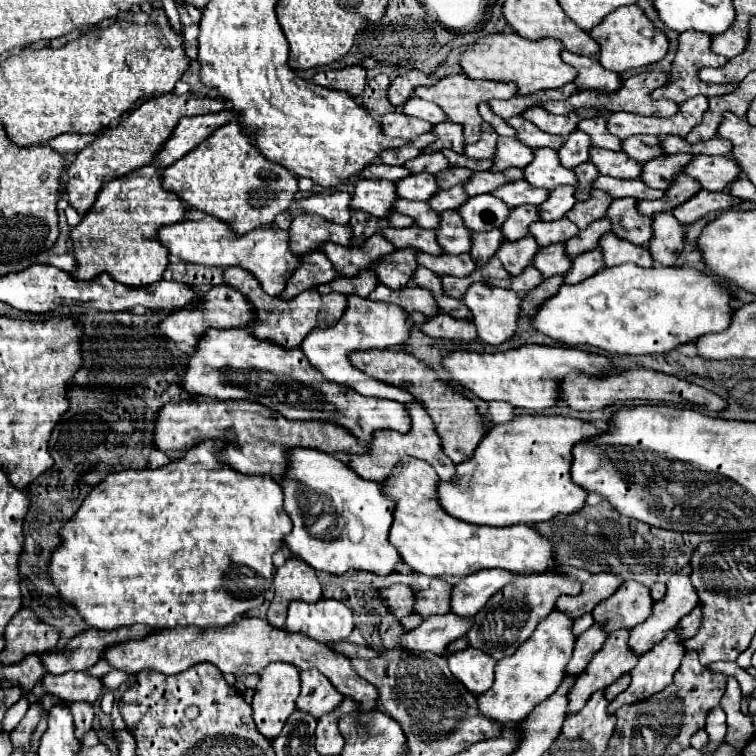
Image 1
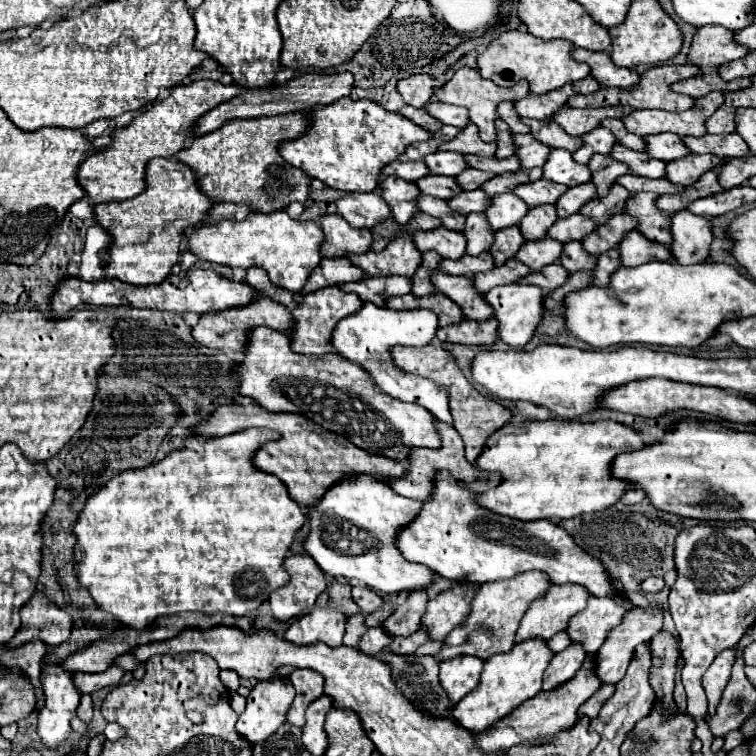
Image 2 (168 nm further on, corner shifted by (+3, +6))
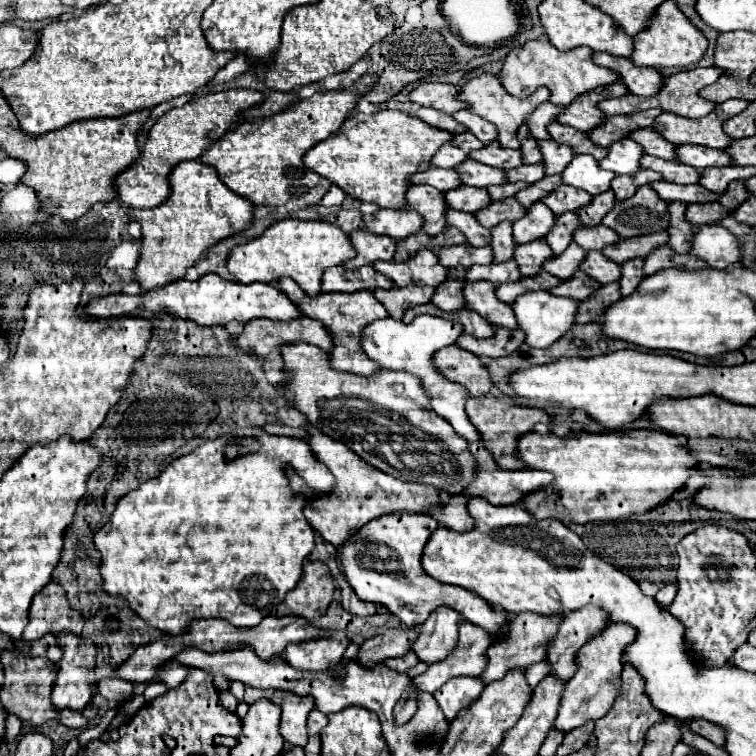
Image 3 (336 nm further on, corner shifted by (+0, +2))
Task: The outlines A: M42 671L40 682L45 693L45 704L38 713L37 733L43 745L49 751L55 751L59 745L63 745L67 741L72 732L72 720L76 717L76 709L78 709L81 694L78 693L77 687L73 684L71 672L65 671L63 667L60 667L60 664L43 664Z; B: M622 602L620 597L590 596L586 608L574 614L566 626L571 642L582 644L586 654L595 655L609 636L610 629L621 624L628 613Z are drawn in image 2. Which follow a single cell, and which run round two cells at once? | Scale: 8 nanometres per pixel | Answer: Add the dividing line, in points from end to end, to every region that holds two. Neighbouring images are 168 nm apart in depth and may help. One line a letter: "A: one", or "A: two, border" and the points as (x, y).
A: one
B: one

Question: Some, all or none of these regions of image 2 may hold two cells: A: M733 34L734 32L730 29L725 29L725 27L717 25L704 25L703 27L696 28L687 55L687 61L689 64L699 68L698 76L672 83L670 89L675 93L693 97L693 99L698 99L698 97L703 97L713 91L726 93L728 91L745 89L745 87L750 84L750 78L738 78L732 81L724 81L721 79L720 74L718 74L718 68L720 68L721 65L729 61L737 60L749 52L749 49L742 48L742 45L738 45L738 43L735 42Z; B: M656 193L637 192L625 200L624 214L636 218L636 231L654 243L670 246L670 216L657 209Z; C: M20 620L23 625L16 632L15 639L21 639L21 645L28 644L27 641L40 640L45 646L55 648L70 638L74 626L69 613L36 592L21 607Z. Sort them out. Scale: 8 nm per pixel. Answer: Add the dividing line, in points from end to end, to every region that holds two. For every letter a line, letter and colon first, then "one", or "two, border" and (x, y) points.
A: one
B: one
C: one

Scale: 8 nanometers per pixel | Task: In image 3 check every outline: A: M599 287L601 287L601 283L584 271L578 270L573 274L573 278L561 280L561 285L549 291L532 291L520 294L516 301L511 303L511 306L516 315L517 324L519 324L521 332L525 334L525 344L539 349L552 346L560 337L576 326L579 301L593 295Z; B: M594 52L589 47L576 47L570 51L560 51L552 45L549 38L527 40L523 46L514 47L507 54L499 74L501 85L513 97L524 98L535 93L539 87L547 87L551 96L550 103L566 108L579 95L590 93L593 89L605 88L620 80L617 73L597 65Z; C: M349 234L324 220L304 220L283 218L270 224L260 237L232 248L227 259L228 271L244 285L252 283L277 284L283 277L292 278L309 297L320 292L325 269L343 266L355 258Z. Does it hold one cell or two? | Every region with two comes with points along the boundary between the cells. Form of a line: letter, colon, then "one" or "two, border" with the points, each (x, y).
A: two, border (548, 292), (568, 296), (578, 302)
B: one
C: one

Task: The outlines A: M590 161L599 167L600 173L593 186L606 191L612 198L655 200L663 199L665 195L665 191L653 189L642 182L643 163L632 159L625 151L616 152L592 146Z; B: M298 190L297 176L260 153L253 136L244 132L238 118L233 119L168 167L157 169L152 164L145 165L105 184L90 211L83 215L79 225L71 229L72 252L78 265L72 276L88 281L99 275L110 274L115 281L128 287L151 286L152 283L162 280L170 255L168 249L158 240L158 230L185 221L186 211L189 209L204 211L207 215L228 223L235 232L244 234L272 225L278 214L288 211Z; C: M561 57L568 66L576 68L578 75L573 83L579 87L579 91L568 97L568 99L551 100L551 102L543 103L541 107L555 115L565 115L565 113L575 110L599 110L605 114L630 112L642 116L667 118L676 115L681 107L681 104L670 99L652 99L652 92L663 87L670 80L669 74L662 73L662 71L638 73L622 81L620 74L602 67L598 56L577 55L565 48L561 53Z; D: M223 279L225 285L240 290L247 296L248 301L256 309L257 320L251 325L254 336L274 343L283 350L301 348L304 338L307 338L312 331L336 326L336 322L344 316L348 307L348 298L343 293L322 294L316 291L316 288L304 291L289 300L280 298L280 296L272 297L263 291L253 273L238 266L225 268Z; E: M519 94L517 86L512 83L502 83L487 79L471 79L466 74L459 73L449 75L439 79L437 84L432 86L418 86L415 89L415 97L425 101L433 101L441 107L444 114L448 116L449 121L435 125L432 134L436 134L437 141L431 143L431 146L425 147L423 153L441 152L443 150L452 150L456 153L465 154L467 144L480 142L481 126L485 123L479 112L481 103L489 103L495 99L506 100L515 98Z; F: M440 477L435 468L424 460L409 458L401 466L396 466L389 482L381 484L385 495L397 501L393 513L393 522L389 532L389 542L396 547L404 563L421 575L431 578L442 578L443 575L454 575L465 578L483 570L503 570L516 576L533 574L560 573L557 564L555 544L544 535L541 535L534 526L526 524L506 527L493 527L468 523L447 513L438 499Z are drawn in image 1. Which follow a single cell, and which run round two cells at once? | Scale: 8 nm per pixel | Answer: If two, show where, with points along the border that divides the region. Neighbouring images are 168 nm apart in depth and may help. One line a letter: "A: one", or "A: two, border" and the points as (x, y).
A: two, border (600, 176), (604, 174), (626, 179), (639, 178)
B: two, border (161, 169), (161, 183), (166, 188), (171, 189), (190, 208)
C: two, border (623, 81), (620, 88), (610, 92), (587, 89), (579, 90)
D: one
E: two, border (449, 121), (457, 122), (461, 126), (466, 144)
F: one

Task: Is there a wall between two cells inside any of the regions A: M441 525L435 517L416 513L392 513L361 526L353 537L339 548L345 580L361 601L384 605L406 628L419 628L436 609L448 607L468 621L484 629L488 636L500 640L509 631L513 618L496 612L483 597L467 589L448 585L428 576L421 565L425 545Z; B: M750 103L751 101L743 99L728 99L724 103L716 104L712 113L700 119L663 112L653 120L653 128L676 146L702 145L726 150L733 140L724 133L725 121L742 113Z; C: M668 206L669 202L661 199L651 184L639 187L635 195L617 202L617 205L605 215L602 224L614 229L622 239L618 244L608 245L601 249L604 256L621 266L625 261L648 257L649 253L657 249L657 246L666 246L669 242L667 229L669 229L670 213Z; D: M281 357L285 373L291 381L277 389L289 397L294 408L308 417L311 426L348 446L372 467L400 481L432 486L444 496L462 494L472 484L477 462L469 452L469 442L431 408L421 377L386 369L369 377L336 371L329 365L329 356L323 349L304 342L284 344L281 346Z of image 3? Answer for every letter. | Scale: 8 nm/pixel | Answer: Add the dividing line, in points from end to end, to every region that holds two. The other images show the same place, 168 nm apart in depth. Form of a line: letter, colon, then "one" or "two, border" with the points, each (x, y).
A: one
B: one
C: two, border (666, 231), (661, 230), (622, 239)
D: one

